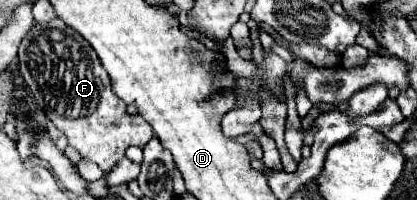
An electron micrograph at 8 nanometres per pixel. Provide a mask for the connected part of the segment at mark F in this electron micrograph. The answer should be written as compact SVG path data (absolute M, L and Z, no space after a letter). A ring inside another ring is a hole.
M59 18L51 20L45 28L41 28L41 24L33 26L29 34L23 38L19 46L19 72L27 88L31 90L37 106L67 136L69 146L77 148L85 160L99 164L103 172L109 172L113 164L117 164L117 160L125 156L125 150L129 146L143 148L153 136L153 128L141 116L129 116L125 112L127 104L111 90L111 80L103 70L99 56L95 54L91 44L79 32L73 32L73 28L69 28Z

